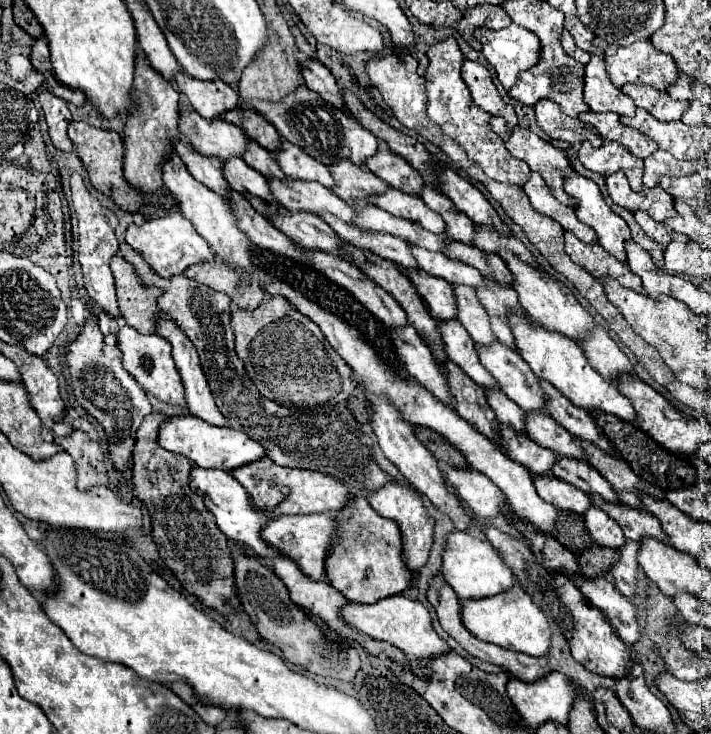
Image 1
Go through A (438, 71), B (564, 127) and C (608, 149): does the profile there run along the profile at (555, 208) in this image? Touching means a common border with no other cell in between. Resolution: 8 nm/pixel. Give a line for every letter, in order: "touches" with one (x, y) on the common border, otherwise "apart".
A: touches (527, 178)
B: apart
C: apart

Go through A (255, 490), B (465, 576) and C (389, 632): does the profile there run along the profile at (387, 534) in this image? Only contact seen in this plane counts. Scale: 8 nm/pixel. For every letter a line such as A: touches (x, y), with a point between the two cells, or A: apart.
A: touches (345, 504)
B: apart
C: touches (376, 601)

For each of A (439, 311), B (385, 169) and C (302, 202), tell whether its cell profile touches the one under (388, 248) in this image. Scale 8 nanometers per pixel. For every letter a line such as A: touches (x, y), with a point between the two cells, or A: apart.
A: touches (411, 269)
B: apart
C: touches (338, 218)

